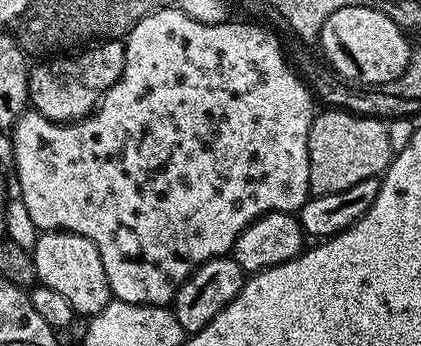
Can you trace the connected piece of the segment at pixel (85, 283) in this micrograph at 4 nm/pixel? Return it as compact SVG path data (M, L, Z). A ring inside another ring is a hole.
M41 232L36 247L30 253L36 267L37 281L63 294L77 317L94 317L113 299L106 270L102 266L102 254L90 238L82 238L73 232Z

